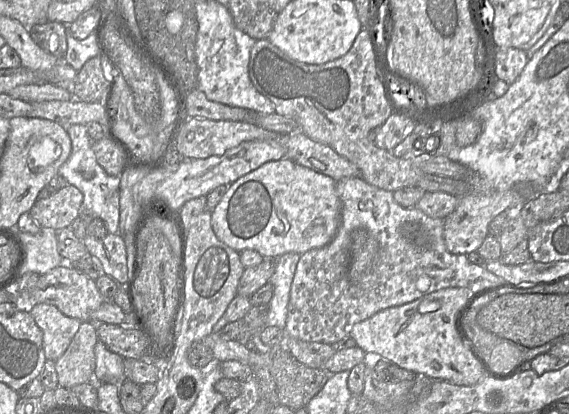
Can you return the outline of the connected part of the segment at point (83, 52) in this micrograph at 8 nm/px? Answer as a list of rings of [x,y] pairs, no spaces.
[[[103,29],[91,33],[87,38],[78,40],[68,30],[67,51],[63,61],[79,71],[87,60],[98,56],[104,49]]]

